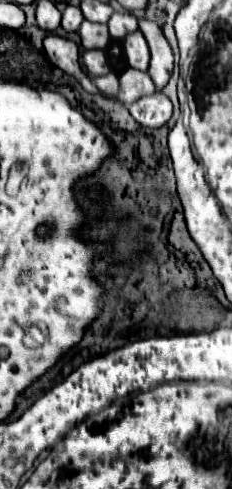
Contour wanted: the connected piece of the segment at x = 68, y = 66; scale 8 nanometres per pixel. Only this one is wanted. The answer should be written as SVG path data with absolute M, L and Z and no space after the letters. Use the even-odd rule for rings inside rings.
M47 33L47 37L43 39L43 47L45 47L45 53L47 53L47 57L53 65L57 65L59 69L77 77L89 93L99 93L99 89L93 85L93 81L81 71L79 49L73 41L69 41L65 37L59 37L55 33Z

